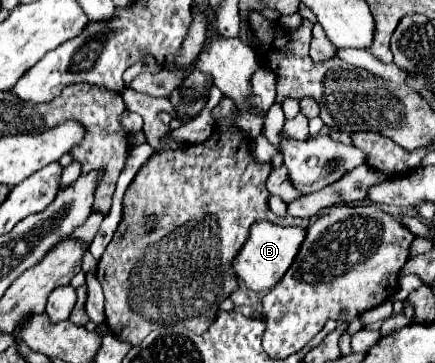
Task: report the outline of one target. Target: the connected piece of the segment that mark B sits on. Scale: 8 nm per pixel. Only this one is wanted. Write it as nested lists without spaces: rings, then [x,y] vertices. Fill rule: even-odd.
[[[255,223],[251,227],[251,237],[245,241],[239,257],[235,259],[237,277],[245,281],[245,285],[253,291],[265,291],[275,287],[281,277],[291,267],[295,255],[299,253],[301,243],[305,241],[307,229],[301,227],[281,227],[275,223]]]

